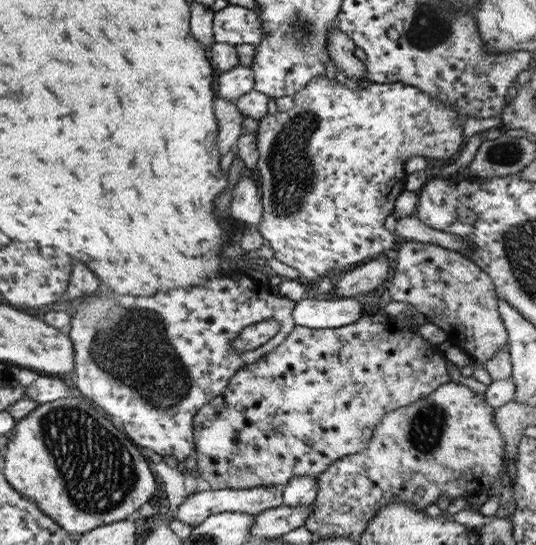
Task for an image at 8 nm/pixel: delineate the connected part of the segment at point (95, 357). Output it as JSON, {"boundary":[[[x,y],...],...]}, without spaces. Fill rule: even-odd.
{"boundary":[[[239,272],[223,275],[189,290],[176,290],[154,297],[127,296],[103,288],[83,301],[89,309],[99,309],[102,313],[97,311],[87,317],[79,315],[71,319],[68,337],[75,350],[73,372],[77,375],[77,389],[108,417],[117,417],[123,425],[123,432],[138,447],[151,449],[161,457],[173,457],[180,464],[184,464],[195,447],[195,415],[211,398],[227,388],[229,379],[239,368],[254,364],[278,347],[296,326],[293,319],[295,301],[277,295],[270,285]],[[269,319],[275,319],[281,327],[267,344],[251,351],[233,350],[233,341],[244,327]]]}

